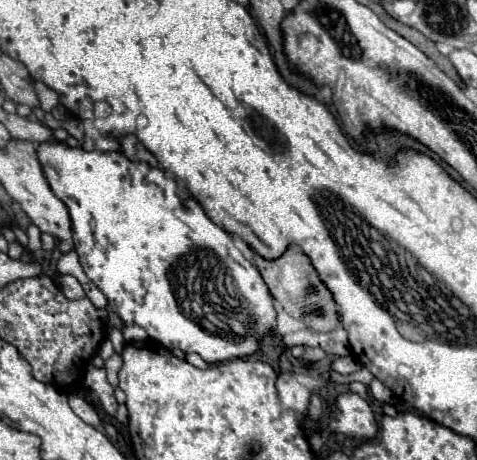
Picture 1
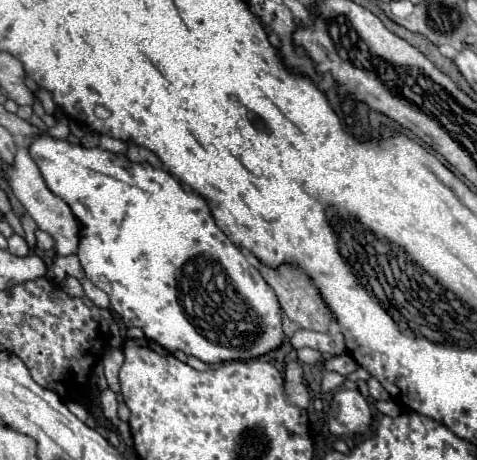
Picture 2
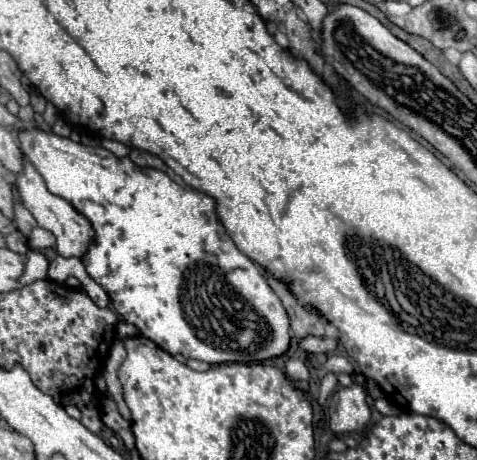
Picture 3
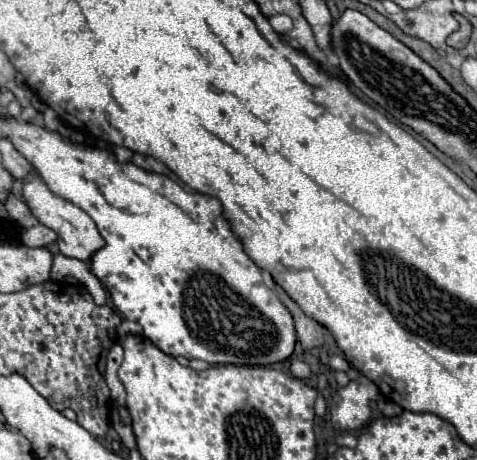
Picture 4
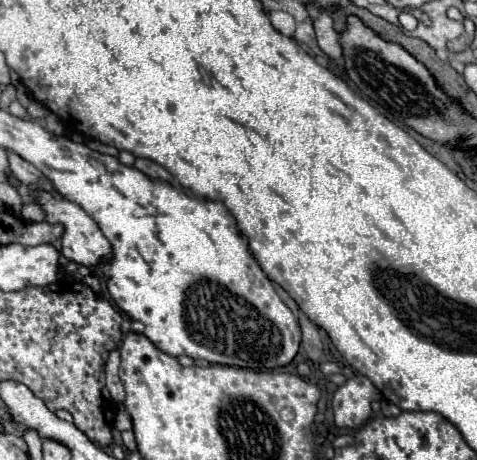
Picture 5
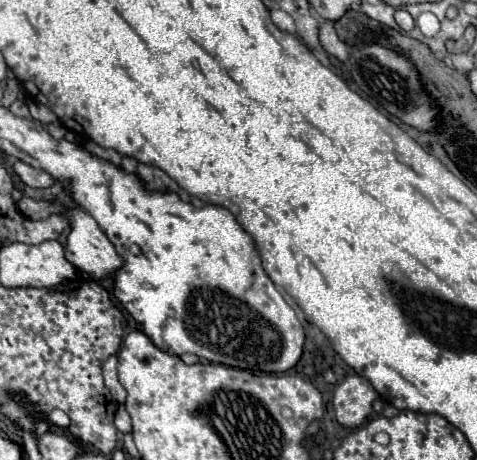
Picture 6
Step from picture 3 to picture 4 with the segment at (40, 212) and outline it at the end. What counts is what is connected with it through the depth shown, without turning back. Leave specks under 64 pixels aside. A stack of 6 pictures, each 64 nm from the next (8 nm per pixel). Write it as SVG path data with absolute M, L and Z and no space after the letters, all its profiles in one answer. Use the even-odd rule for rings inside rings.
M28 176L28 178L24 180L24 198L26 198L26 202L28 202L30 212L38 218L38 222L58 232L58 248L60 248L60 252L62 252L64 256L68 256L68 258L78 258L78 260L82 260L82 262L90 262L90 258L92 258L100 248L104 248L106 242L104 242L104 238L100 236L100 232L98 232L94 220L92 220L82 208L78 208L76 204L72 204L72 202L68 202L68 200L64 200L64 198L52 194L52 192L48 190L48 186L46 186L44 182L40 182L36 176Z

